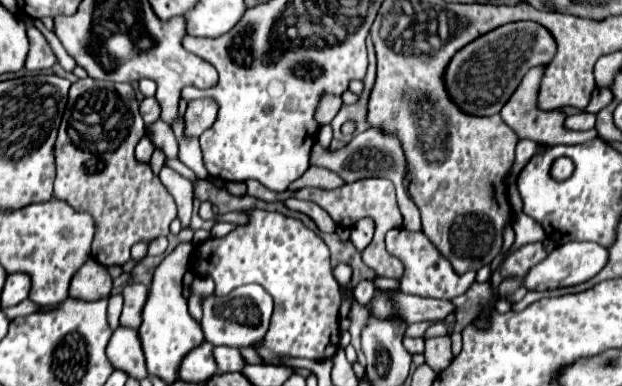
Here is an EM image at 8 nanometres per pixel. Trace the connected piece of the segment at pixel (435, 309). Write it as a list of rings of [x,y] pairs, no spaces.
[[[386,294],[374,296],[374,300],[368,304],[376,316],[390,318],[390,316],[402,316],[408,324],[412,322],[438,322],[444,320],[448,314],[456,312],[456,306],[450,300],[434,300],[434,298],[418,298],[408,294],[394,294],[388,298]]]

